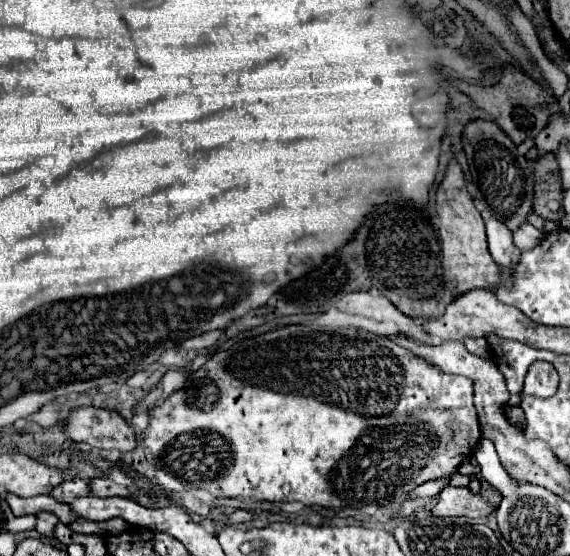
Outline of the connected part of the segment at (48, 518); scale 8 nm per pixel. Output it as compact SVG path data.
M39 513L37 515L37 531L41 533L41 535L45 535L45 537L53 537L53 529L55 529L55 525L57 525L57 517L53 515L53 513Z

